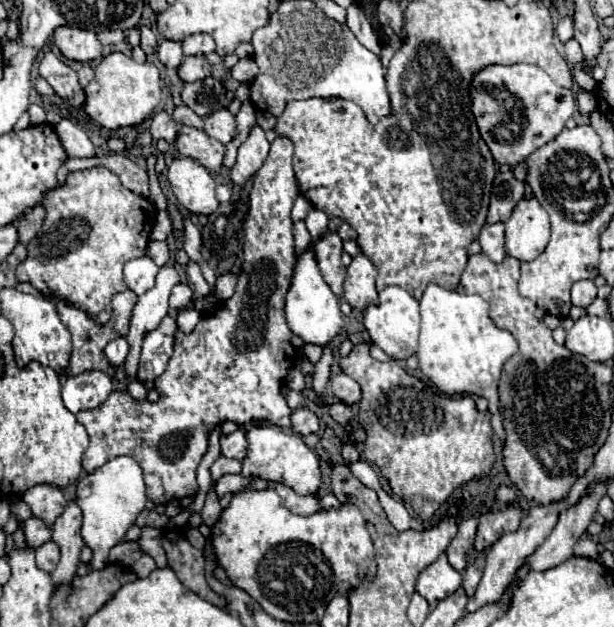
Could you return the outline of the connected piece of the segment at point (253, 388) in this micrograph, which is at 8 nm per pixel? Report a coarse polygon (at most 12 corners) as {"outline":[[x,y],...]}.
{"outline":[[294,145],[254,175],[234,295],[176,331],[156,403],[76,415],[86,473],[128,455],[196,495],[222,421],[290,429]]}

